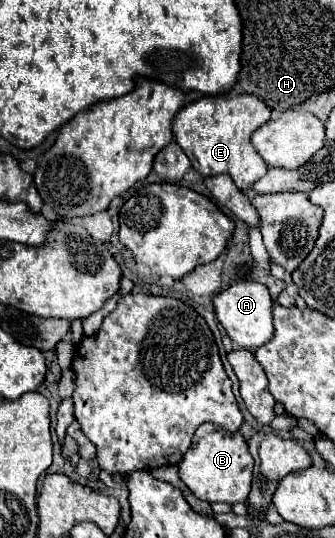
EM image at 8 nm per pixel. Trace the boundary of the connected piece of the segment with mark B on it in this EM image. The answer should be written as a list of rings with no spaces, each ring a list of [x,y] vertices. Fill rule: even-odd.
[[[204,423],[192,439],[192,447],[186,451],[178,463],[180,479],[188,489],[206,503],[244,503],[250,493],[252,479],[252,455],[248,453],[248,443],[240,431],[226,431],[218,425]]]

